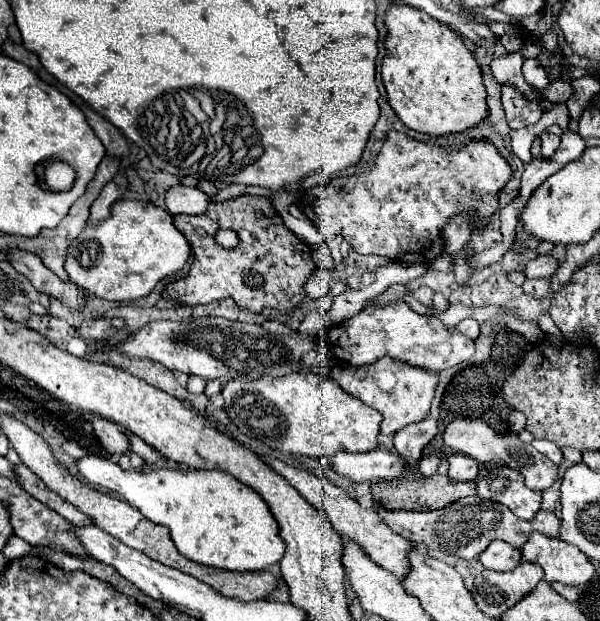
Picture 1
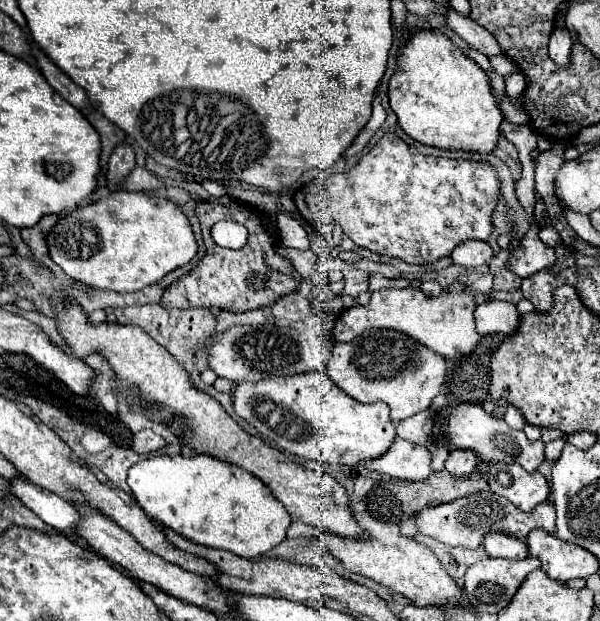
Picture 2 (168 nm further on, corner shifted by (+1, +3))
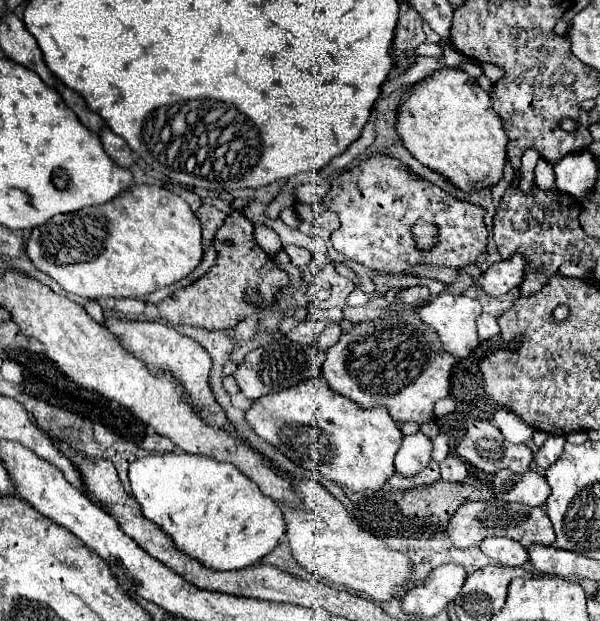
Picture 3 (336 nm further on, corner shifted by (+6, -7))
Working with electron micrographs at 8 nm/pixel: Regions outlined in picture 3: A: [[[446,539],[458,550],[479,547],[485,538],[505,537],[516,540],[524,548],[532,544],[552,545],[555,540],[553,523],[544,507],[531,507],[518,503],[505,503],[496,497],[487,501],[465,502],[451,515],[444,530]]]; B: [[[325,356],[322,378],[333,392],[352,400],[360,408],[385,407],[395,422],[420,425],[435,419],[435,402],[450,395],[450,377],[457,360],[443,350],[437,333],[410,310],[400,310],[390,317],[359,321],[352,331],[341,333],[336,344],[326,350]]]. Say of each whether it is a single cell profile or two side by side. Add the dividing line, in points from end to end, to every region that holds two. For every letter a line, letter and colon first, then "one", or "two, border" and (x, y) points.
A: one
B: one

